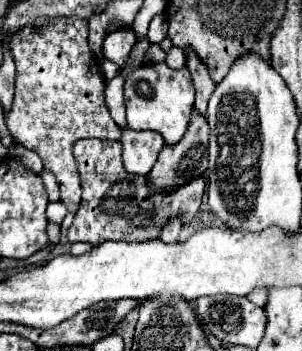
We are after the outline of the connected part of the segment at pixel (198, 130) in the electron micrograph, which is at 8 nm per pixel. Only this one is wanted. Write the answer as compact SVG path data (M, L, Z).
M192 109L190 115L190 125L184 133L184 137L176 145L166 145L160 151L160 157L152 171L148 173L148 179L152 181L152 187L156 191L166 191L168 187L178 187L180 183L188 183L188 179L204 175L208 167L208 137L210 137L210 127L204 115L200 115L196 109Z

